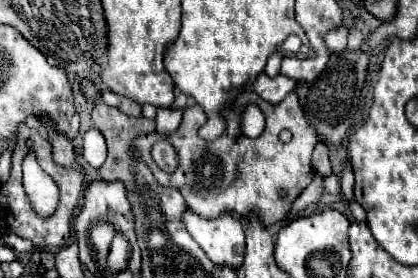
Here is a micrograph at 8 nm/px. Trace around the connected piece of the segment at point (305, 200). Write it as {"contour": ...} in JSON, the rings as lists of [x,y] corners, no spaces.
{"contour":[[[315,174],[313,182],[311,182],[311,184],[305,188],[305,192],[301,192],[301,196],[295,200],[295,206],[293,206],[293,210],[291,210],[291,218],[297,216],[297,212],[301,212],[301,210],[309,208],[311,204],[315,204],[315,202],[321,198],[321,194],[323,194],[323,176]]]}

